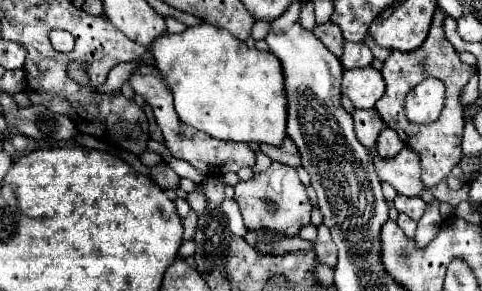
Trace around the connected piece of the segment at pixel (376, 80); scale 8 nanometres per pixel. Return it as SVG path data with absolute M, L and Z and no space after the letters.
M373 67L347 69L343 73L341 91L353 101L355 109L373 109L385 93L383 77Z

